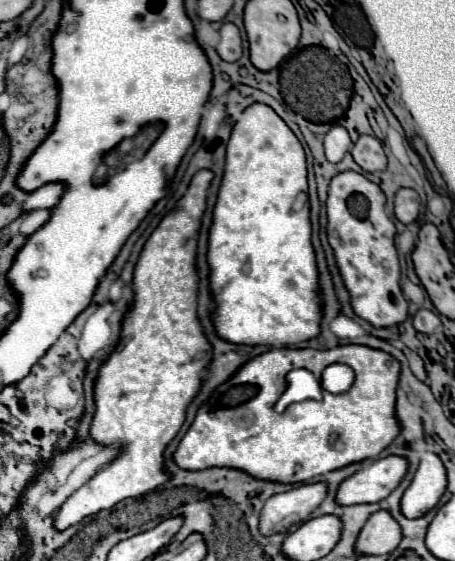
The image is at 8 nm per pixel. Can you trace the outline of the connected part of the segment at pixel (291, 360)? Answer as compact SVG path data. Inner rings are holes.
M339 345L339 347L333 347L333 349L325 349L325 351L317 351L317 349L271 349L271 351L265 351L265 353L257 355L257 357L253 357L253 359L249 359L245 365L241 365L228 382L225 382L221 387L215 390L216 392L220 392L232 386L237 387L239 383L241 383L241 385L247 383L247 385L253 385L253 393L247 393L247 395L253 395L253 397L245 397L245 403L241 403L241 405L237 405L237 407L217 407L212 404L199 407L199 411L197 411L197 415L195 415L195 421L191 423L187 435L181 439L177 451L173 453L173 461L175 461L181 469L187 469L187 471L201 471L201 469L209 469L209 467L231 467L231 469L241 469L241 471L245 471L247 475L251 475L251 477L255 477L255 479L291 485L291 483L305 483L305 481L311 479L311 477L323 475L323 473L327 473L327 471L341 469L341 467L345 467L345 465L351 465L351 463L357 463L357 461L363 461L363 459L369 459L369 457L377 457L377 455L397 437L397 431L399 431L399 427L397 427L397 417L395 417L397 375L399 375L399 363L397 363L391 355L387 355L387 353L379 351L379 349L363 347L363 345ZM331 363L343 363L343 365L349 365L349 367L353 369L355 381L353 381L353 385L351 385L349 391L339 393L339 395L333 395L333 393L329 393L329 391L323 391L323 399L321 399L321 401L303 401L303 403L295 403L295 405L289 405L283 413L277 413L277 411L273 409L273 407L275 407L275 401L283 395L283 391L285 391L285 387L287 387L285 377L287 377L289 371L293 371L293 369L307 369L307 371L311 371L317 379L321 379L323 369L325 369L327 365L331 365Z

